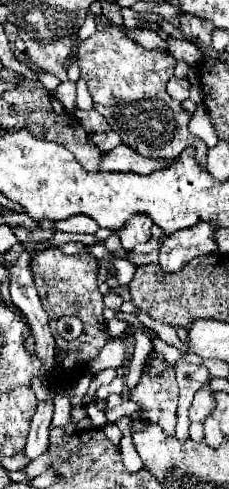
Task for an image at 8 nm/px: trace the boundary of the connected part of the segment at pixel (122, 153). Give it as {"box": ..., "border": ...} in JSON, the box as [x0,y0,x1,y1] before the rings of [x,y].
{"box":[98,145,172,173],"border":[[[118,145],[112,151],[102,155],[100,167],[98,171],[132,171],[132,173],[148,173],[148,171],[156,171],[158,167],[168,167],[168,163],[172,161],[150,161],[144,159],[140,155],[136,155],[136,151],[132,151],[130,147]]]}

